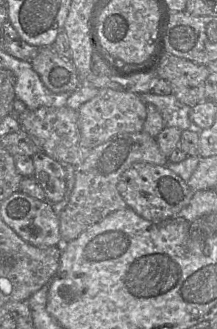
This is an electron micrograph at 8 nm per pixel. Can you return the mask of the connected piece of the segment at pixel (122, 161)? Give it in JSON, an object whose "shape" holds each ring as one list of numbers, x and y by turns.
{"shape":[[145,131,118,134,94,147,85,160,75,167,75,184,68,204,59,214,60,234,63,243,77,238,83,231,107,215,127,207,117,190,120,176,135,163,166,166,168,163,155,138]]}

